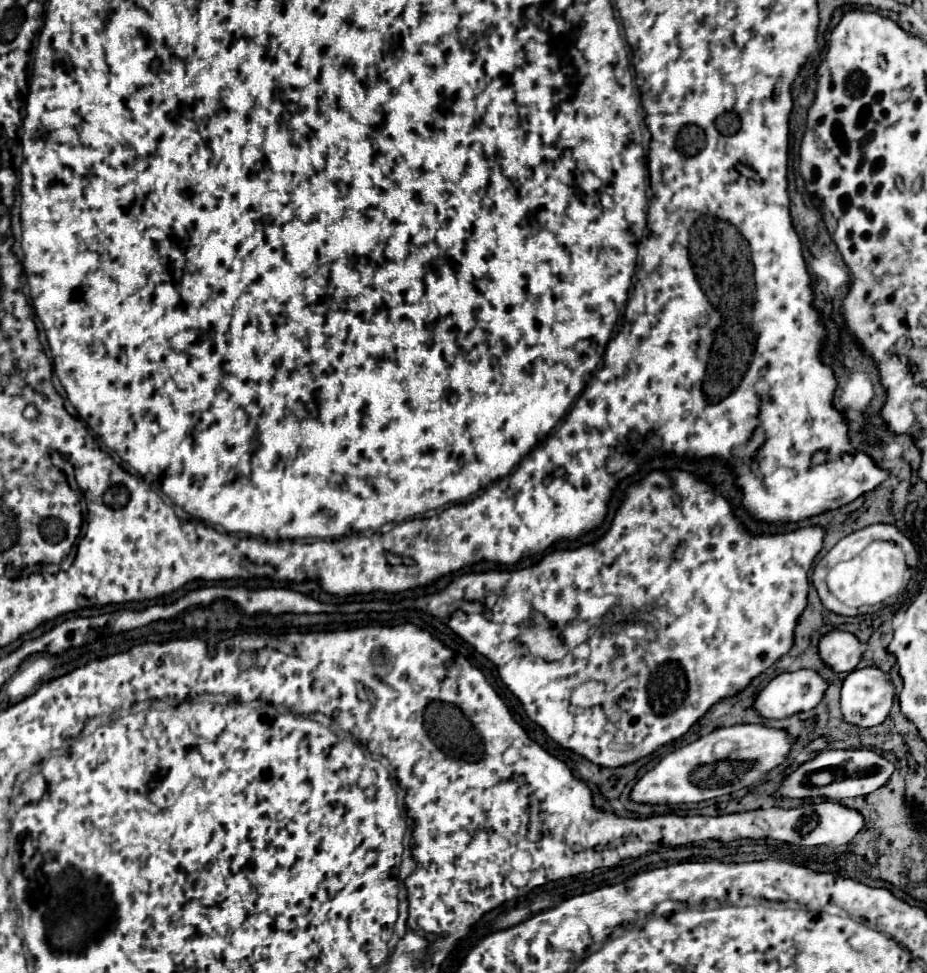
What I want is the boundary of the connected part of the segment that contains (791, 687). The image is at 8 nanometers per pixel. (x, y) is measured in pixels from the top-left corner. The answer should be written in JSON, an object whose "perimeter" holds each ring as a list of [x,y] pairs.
{"perimeter":[[[811,669],[781,673],[755,697],[755,711],[765,719],[785,719],[799,711],[811,711],[827,689],[825,679]]]}

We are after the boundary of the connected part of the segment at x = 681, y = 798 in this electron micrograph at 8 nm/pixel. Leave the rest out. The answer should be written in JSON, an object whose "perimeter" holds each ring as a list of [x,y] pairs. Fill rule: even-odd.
{"perimeter":[[[733,725],[711,731],[697,741],[667,753],[651,771],[647,771],[631,789],[629,799],[649,805],[699,803],[731,791],[753,787],[789,753],[791,739],[785,731],[765,725]]]}

